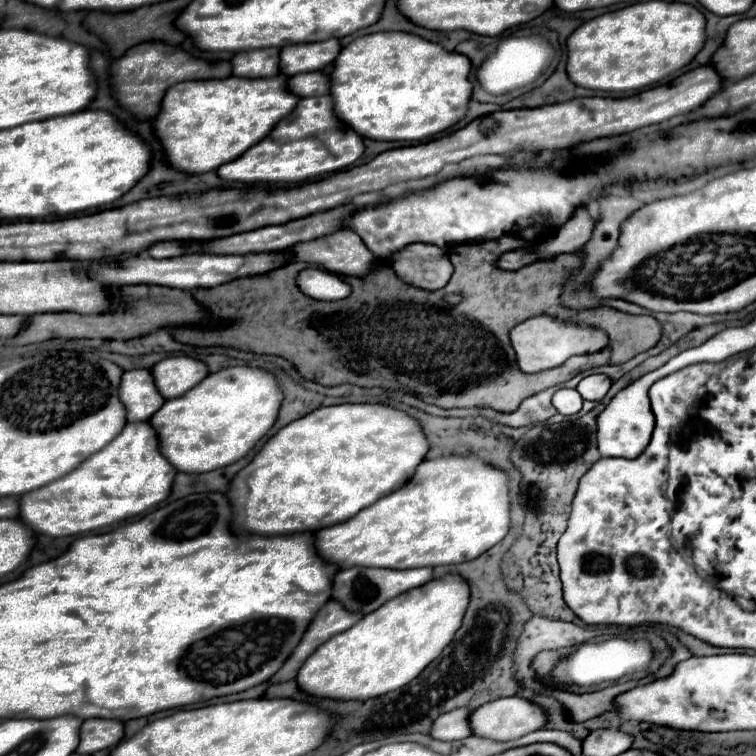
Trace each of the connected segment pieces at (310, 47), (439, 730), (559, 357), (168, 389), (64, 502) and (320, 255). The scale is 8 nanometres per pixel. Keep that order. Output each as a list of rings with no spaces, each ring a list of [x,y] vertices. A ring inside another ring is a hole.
[[[326,39],[318,43],[296,43],[296,45],[286,45],[280,49],[280,63],[278,69],[284,75],[292,77],[298,73],[308,73],[308,71],[320,71],[328,67],[340,53],[340,43],[338,39]]]
[[[454,709],[452,713],[444,713],[436,717],[430,729],[430,737],[438,741],[458,741],[472,735],[468,727],[468,709]]]
[[[540,315],[512,329],[512,345],[516,351],[516,361],[520,371],[540,373],[546,369],[560,367],[574,355],[588,355],[604,349],[608,345],[608,335],[598,327],[588,327],[582,323],[566,323],[548,315]]]
[[[186,355],[166,357],[158,361],[150,371],[154,377],[156,389],[166,399],[184,395],[188,389],[198,385],[208,375],[208,367],[202,361]]]
[[[148,421],[144,425],[126,425],[116,439],[82,461],[74,471],[22,495],[18,517],[40,535],[64,537],[88,533],[136,517],[162,503],[170,493],[174,475],[172,465],[156,449],[156,433],[148,429]]]
[[[340,229],[338,233],[332,233],[332,237],[298,243],[290,249],[300,249],[300,253],[296,253],[296,261],[320,263],[332,273],[352,277],[362,277],[364,273],[368,273],[374,261],[372,251],[352,229]]]

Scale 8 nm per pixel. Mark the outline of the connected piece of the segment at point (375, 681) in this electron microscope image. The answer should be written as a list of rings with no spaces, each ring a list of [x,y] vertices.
[[[456,577],[432,579],[420,589],[412,589],[388,601],[388,605],[382,605],[380,609],[364,615],[354,627],[338,633],[336,637],[320,645],[300,667],[296,683],[310,697],[334,701],[366,701],[380,697],[382,693],[400,689],[402,685],[412,681],[412,677],[416,677],[430,661],[434,661],[442,653],[444,645],[448,645],[448,641],[452,641],[452,633],[460,629],[464,605],[468,605],[468,585],[456,581]]]

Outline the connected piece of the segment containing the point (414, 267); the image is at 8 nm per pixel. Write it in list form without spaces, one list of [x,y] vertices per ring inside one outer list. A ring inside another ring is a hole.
[[[430,243],[408,245],[392,257],[392,267],[400,279],[428,291],[442,289],[454,273],[444,249]]]

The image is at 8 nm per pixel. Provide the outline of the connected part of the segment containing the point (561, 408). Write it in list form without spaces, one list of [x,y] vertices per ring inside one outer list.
[[[558,389],[552,405],[560,415],[576,415],[582,409],[582,397],[576,389]]]

